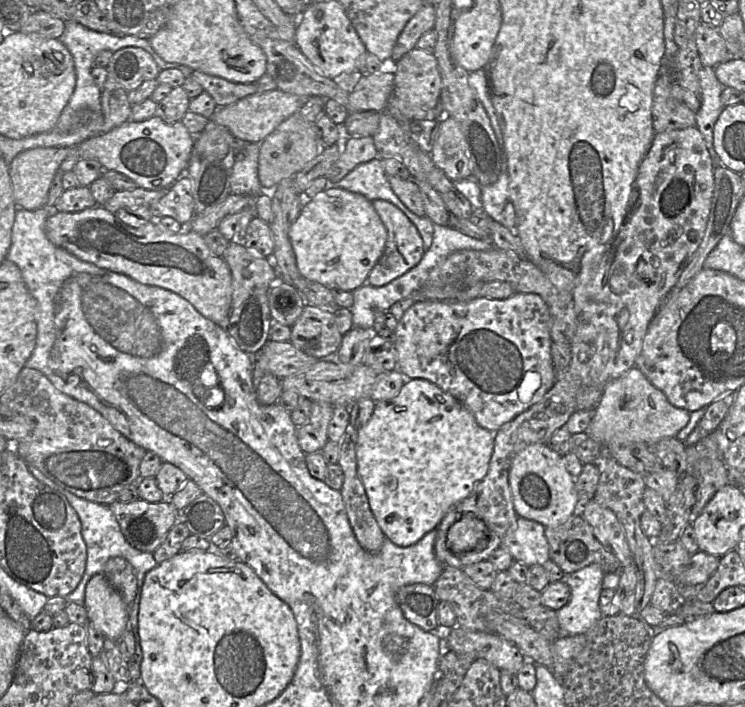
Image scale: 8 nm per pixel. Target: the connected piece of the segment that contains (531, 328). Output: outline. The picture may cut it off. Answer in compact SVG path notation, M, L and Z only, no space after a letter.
M515 292L506 299L478 297L466 302L420 300L405 311L394 331L397 368L406 379L420 378L437 385L461 402L480 426L496 432L539 402L555 384L550 328L549 307L534 293Z

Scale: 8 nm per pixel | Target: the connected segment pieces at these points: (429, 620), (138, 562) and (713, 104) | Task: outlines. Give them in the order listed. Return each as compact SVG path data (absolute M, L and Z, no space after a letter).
M411 584L401 587L396 601L404 617L426 632L437 632L439 599L434 586Z
M28 465L28 468L31 474L38 481L40 481L41 483L45 484L46 486L50 488L59 490L66 497L70 505L76 511L81 523L81 534L85 542L86 552L87 552L86 566L85 566L84 574L78 586L76 587L76 589L65 597L67 602L68 603L74 602L77 604L84 605L85 589L89 580L95 574L103 573L104 566L110 558L122 557L126 559L133 566L135 575L137 578L137 593L132 605L129 608L128 628L132 629L135 639L140 639L140 635L138 631L138 613L139 613L140 604L139 604L138 598L141 592L141 587L143 587L143 584L144 584L144 578L146 573L158 565L156 560L154 559L153 554L149 552L139 551L128 543L123 533L121 532L120 526L113 512L110 510L108 505L103 505L103 504L88 501L84 498L80 498L65 489L59 488L56 485L56 483L54 483L49 478L47 478L40 470L38 470L33 465Z
M704 67L700 72L701 106L695 113L696 126L705 140L714 166L722 165L713 147L714 126L724 106L721 102L721 92L724 87L717 79L714 67Z

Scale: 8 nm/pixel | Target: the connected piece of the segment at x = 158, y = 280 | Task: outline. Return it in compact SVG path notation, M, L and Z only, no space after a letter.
M101 205L80 212L56 212L46 220L45 233L56 246L64 248L77 258L116 273L126 275L145 285L158 286L179 294L188 300L204 317L227 329L231 313L232 276L226 261L207 246L204 235L182 228L178 233L162 227L153 220L139 228L125 224L117 214Z

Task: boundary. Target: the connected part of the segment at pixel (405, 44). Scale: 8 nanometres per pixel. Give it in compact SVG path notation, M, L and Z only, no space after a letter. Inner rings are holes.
M425 3L409 20L400 33L392 51L391 64L399 61L406 53L416 47L418 39L434 29L436 10L433 3Z

